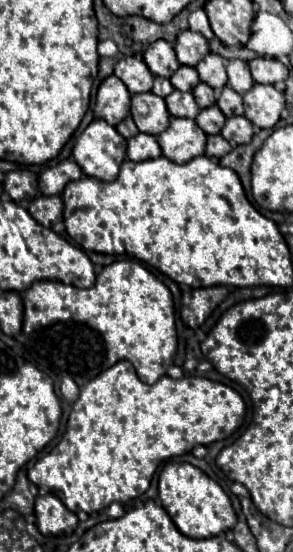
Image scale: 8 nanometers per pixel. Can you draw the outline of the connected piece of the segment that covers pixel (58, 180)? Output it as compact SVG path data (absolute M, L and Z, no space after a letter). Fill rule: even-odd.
M62 160L60 164L46 168L40 174L40 192L44 196L54 196L54 194L62 194L64 186L72 180L82 178L82 170L74 160Z

